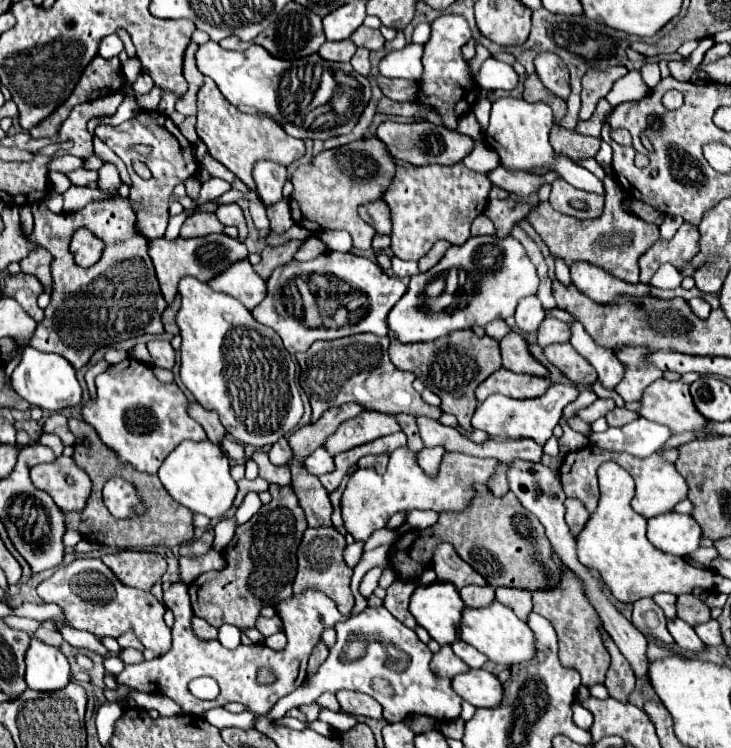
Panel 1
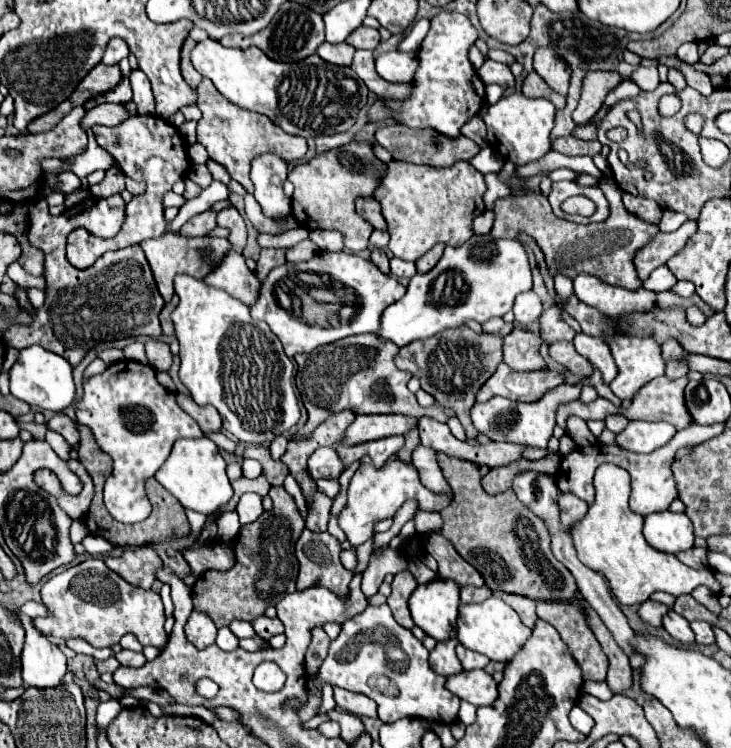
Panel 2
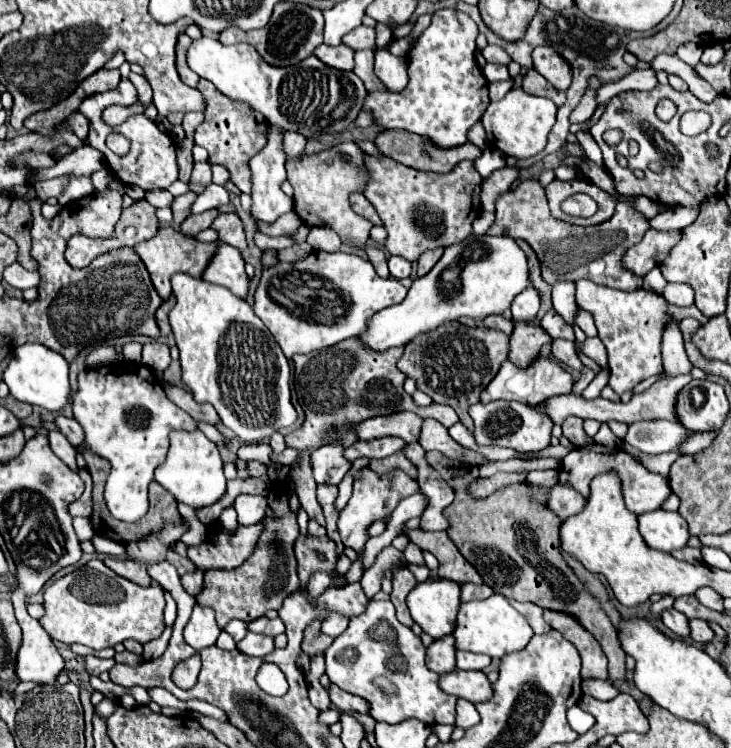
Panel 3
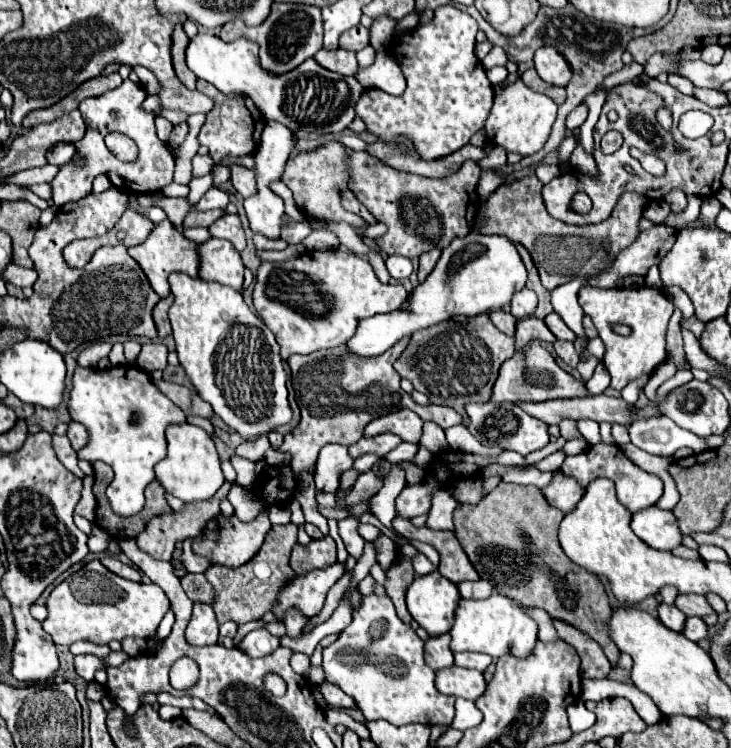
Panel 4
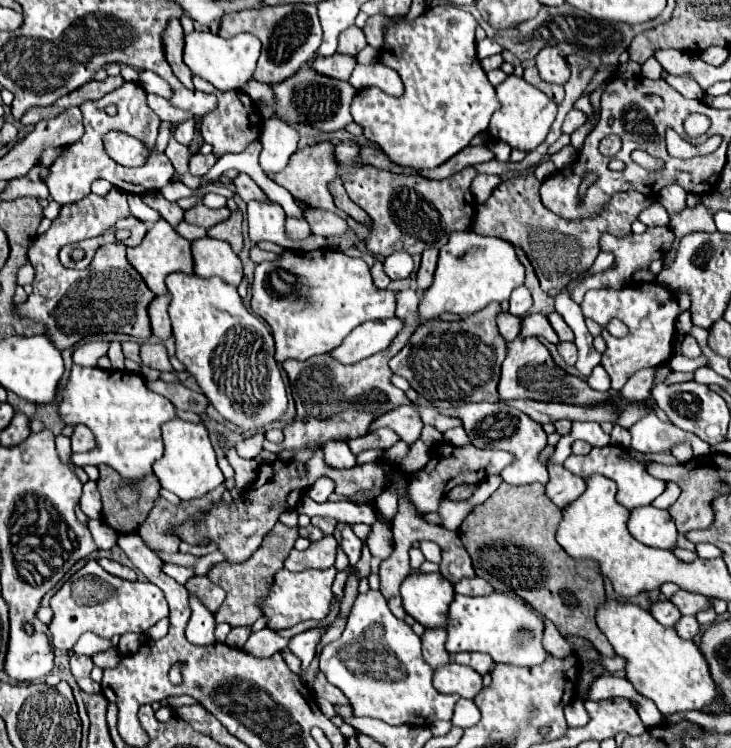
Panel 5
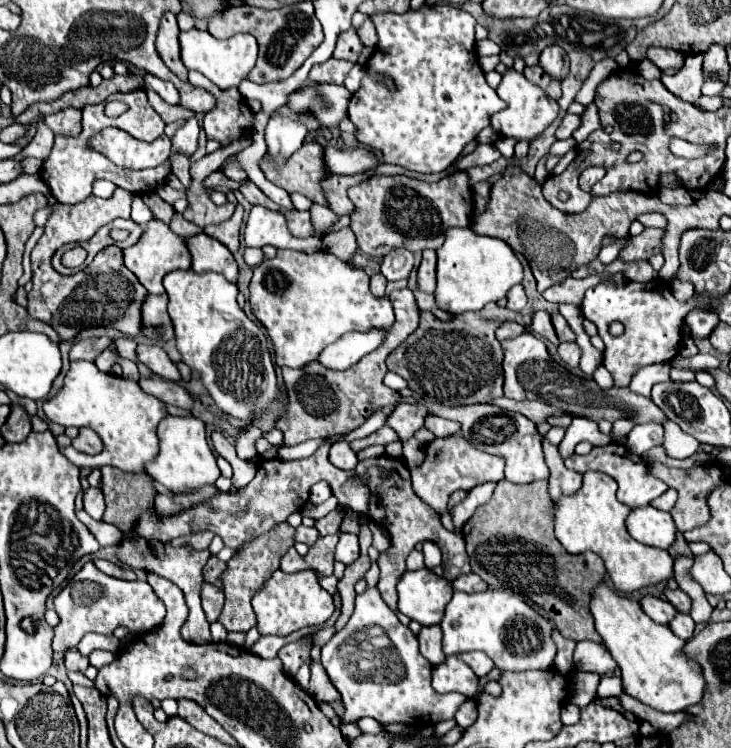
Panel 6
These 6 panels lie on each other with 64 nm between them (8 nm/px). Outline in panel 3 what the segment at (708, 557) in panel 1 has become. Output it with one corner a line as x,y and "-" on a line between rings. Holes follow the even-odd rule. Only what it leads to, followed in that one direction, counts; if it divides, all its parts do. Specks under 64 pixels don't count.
686,546
686,548
682,548
682,550
674,550
672,554
674,554
678,560
684,560
684,562
702,562
702,554
700,554
698,548

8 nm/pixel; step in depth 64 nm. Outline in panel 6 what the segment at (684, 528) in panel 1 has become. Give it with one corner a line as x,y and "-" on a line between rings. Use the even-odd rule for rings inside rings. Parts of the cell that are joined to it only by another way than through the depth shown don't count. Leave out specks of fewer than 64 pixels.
654,506
634,508
626,518
626,528
634,540
654,548
666,550
676,540
676,526
672,516
668,512
656,510

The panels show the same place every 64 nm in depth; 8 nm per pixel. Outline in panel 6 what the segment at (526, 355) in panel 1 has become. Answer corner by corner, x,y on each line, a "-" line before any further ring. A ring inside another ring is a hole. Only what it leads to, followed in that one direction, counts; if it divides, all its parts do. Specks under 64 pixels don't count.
536,312
536,314
532,314
532,322
530,322
530,326
526,328
530,334
534,334
534,336
542,336
542,338
546,338
546,340
550,340
552,344
560,344
560,340
558,340
558,336
556,336
556,332
554,332
554,326
552,326
552,322
550,322
550,314
548,312

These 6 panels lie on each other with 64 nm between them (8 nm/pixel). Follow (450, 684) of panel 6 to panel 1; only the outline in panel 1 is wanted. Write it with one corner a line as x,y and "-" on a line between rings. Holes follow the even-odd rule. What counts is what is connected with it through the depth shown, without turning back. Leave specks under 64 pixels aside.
484,668
456,676
452,686
462,696
462,700
476,708
496,708
504,698
504,684

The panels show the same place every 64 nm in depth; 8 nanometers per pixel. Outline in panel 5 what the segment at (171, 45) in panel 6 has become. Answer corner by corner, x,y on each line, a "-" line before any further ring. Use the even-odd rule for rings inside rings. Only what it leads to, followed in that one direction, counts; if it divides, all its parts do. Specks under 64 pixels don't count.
170,20
168,22
168,28
164,32
164,50
166,50
168,64
170,64
172,72
176,74
176,78
182,80
182,84
192,90
194,88
194,84
192,84
192,72
188,72
188,66
182,60
184,30
180,26
180,20

